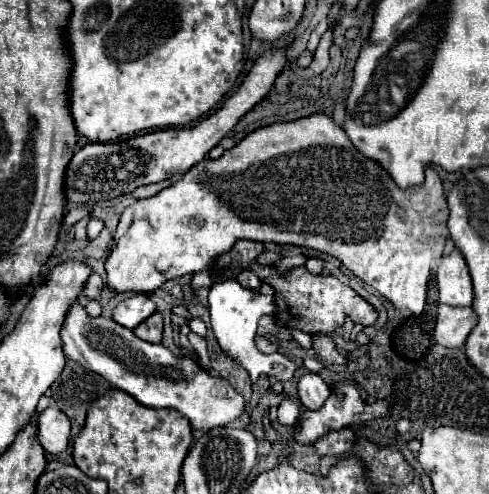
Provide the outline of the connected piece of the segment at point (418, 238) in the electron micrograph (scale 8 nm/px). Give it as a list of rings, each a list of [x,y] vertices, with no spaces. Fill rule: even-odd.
[[[314,113],[310,117],[298,119],[298,121],[288,121],[288,123],[274,123],[262,129],[256,129],[254,133],[250,133],[248,137],[244,137],[236,147],[224,151],[224,155],[216,161],[200,161],[198,165],[194,165],[188,173],[182,175],[180,181],[176,181],[174,185],[170,185],[168,189],[160,191],[154,197],[136,201],[134,205],[130,205],[122,219],[120,225],[114,233],[114,245],[112,251],[106,259],[106,283],[110,291],[116,293],[154,293],[158,287],[162,287],[166,281],[188,275],[188,273],[198,273],[198,271],[208,271],[214,265],[214,259],[222,253],[228,253],[232,249],[232,245],[240,239],[250,239],[250,241],[260,241],[260,243],[290,243],[290,245],[298,245],[298,247],[310,247],[316,249],[320,253],[328,253],[332,257],[336,257],[338,261],[342,261],[344,267],[348,267],[356,277],[360,277],[364,283],[368,283],[370,287],[374,287],[380,295],[384,295],[398,311],[406,309],[414,315],[420,315],[424,305],[426,305],[426,285],[428,285],[428,277],[430,277],[430,269],[432,269],[432,261],[442,257],[442,249],[444,243],[448,239],[448,227],[446,227],[446,219],[448,219],[448,205],[446,205],[446,197],[442,191],[442,181],[438,177],[438,173],[428,167],[426,169],[426,181],[424,185],[418,187],[410,187],[406,191],[402,191],[392,177],[374,161],[366,159],[348,139],[348,135],[344,133],[342,127],[338,127],[328,115],[324,113]]]

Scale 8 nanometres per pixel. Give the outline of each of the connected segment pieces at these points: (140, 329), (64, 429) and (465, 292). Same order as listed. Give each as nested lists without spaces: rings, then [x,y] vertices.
[[[154,313],[152,317],[148,317],[144,323],[140,323],[134,329],[134,335],[148,341],[148,343],[160,343],[160,339],[162,339],[162,315]]]
[[[46,409],[38,413],[38,439],[42,447],[52,453],[60,455],[68,447],[70,437],[70,419],[62,415],[58,409]]]
[[[454,249],[450,255],[444,255],[440,267],[436,269],[440,303],[454,307],[470,307],[472,305],[472,279],[468,273],[468,265],[464,255]]]

